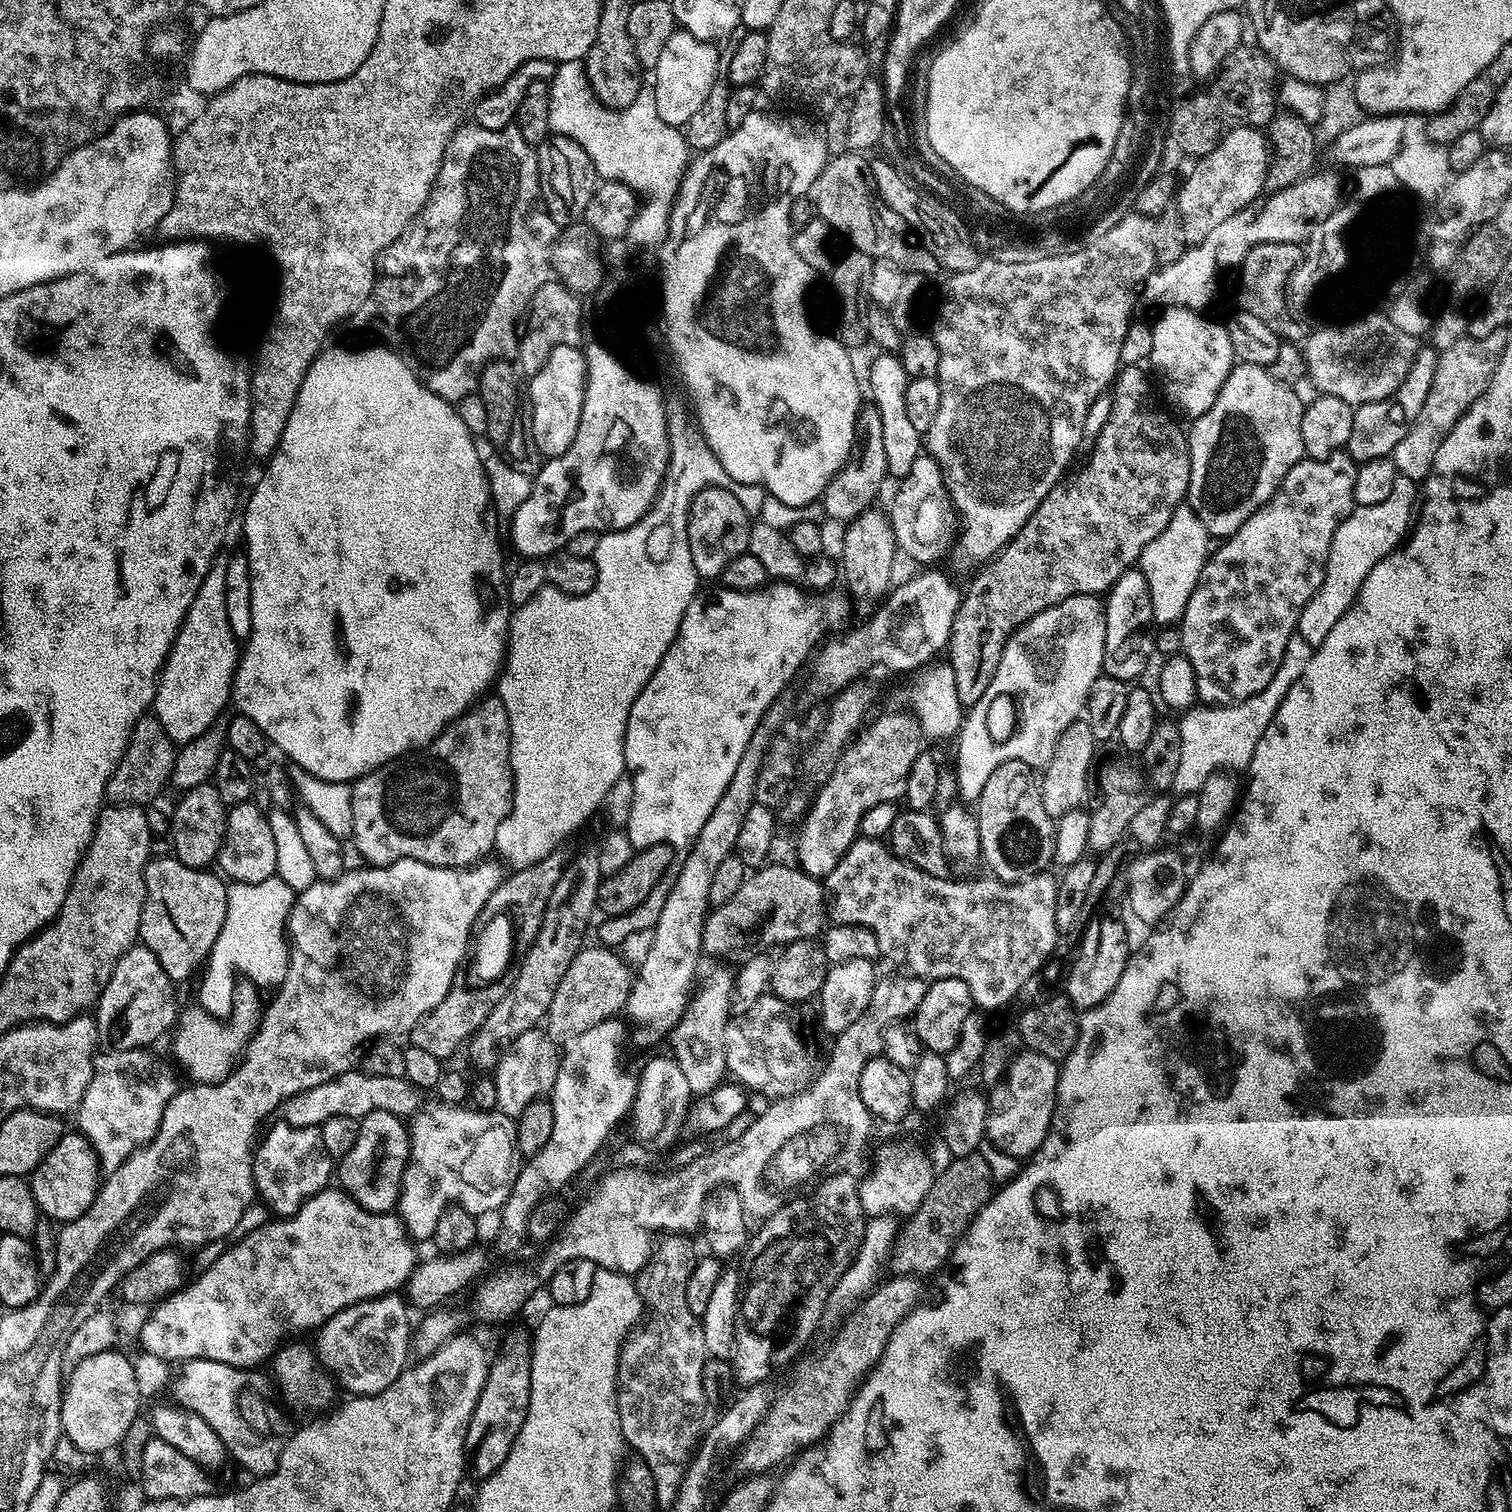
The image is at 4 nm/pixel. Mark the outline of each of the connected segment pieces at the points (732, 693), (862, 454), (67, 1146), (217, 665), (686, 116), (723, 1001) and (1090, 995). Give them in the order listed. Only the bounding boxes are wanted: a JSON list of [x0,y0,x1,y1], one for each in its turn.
[[624,582,828,850],[822,406,889,522],[30,1130,102,1222],[151,550,238,746],[650,30,718,126],[670,984,730,1098],[1066,918,1130,1010]]

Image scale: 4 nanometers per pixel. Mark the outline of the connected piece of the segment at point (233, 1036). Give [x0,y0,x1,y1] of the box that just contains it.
[174,981,262,1084]

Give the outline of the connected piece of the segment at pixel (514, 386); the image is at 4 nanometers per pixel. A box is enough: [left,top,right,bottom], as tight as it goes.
[478,358,542,477]

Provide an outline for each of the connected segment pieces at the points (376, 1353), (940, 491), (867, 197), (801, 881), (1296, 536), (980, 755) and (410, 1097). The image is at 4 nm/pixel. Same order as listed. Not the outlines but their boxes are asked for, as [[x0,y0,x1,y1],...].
[[314,1295,414,1396],[886,454,958,566],[808,150,877,251],[704,862,826,960],[1178,450,1357,706],[956,596,1106,802],[282,1070,421,1128]]

